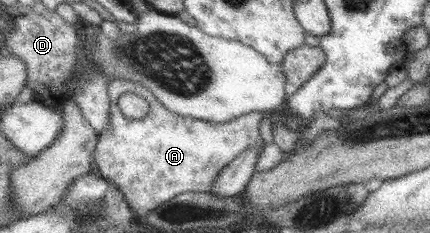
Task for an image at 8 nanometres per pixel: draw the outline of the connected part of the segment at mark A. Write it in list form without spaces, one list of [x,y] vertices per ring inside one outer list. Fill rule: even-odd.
[[[118,78],[109,83],[109,96],[111,99],[110,111],[112,115],[112,125],[110,131],[99,135],[100,141],[96,145],[95,151],[95,171],[97,174],[114,183],[126,195],[126,200],[133,211],[145,217],[145,215],[174,200],[174,197],[181,196],[185,192],[209,192],[214,189],[217,177],[228,165],[233,164],[238,157],[241,157],[248,149],[262,146],[264,139],[261,135],[261,126],[266,113],[250,113],[238,117],[237,120],[224,124],[213,123],[194,119],[194,117],[182,117],[179,113],[170,111],[153,93],[150,93],[143,83],[128,81]],[[124,93],[137,93],[150,104],[149,114],[140,120],[130,120],[120,109],[119,99]]]

